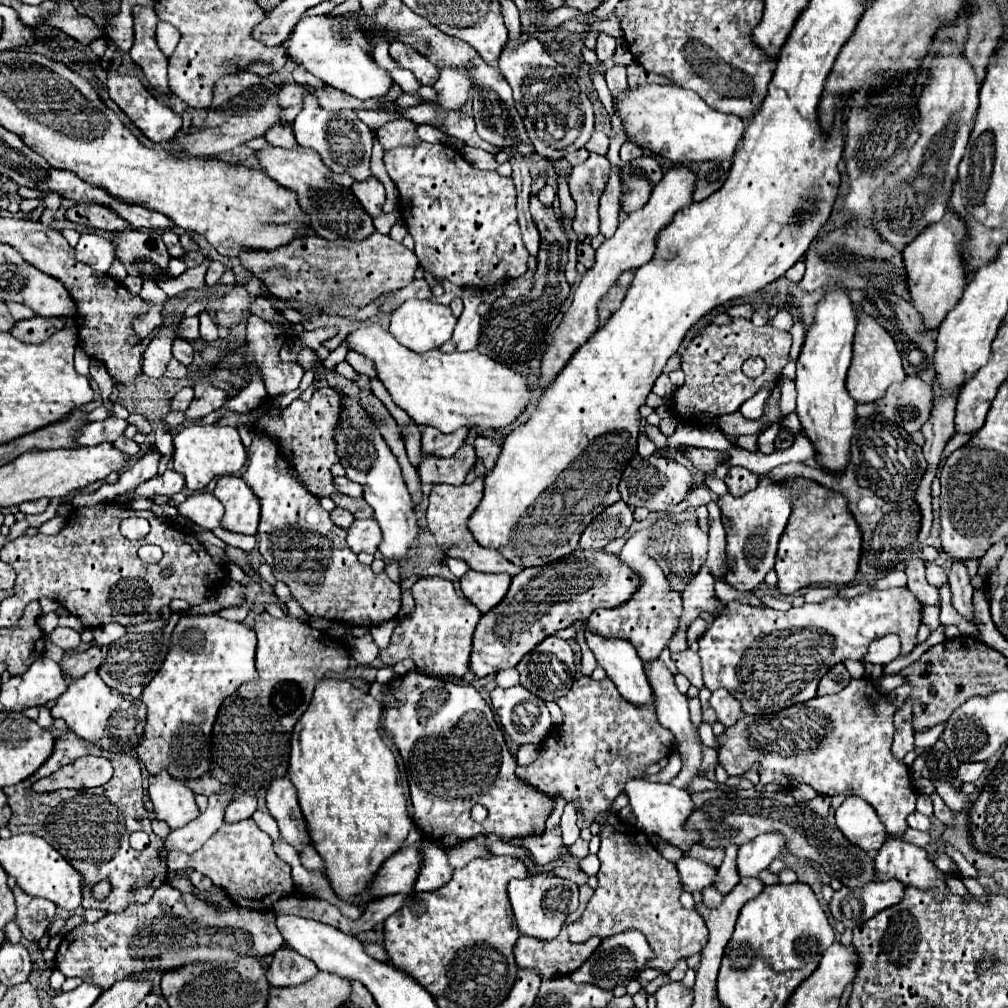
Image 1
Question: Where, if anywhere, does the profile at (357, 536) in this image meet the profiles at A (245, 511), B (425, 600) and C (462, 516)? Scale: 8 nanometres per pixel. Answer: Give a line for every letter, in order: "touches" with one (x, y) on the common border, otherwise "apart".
A: apart
B: apart
C: apart

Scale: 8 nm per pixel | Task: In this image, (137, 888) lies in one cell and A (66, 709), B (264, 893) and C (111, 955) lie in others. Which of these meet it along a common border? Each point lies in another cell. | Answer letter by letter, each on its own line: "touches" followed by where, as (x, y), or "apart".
A: touches (99, 746)
B: touches (166, 863)
C: touches (139, 902)

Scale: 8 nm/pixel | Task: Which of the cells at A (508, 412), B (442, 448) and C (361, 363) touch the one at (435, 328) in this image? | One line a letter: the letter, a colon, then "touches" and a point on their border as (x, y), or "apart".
A: touches (405, 345)
B: apart
C: apart

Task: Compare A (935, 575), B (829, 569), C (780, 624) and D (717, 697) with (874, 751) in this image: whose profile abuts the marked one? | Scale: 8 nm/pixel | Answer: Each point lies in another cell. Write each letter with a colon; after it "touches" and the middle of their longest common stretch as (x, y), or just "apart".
A: apart
B: apart
C: touches (780, 710)
D: touches (736, 722)

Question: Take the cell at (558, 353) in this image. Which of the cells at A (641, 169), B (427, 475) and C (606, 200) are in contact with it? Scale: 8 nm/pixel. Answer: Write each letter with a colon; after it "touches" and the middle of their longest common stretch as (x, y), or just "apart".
A: touches (649, 196)
B: apart
C: touches (616, 228)

